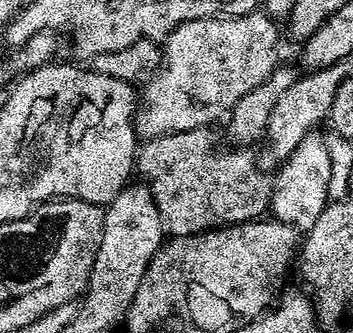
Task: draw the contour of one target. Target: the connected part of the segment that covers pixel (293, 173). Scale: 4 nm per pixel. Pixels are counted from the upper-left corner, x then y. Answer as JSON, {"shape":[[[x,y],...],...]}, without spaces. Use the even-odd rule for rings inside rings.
{"shape":[[[310,133],[290,153],[286,162],[280,164],[272,184],[270,211],[281,223],[288,223],[297,229],[307,229],[314,225],[318,213],[328,206],[328,182],[332,179],[332,157],[320,133]]]}

